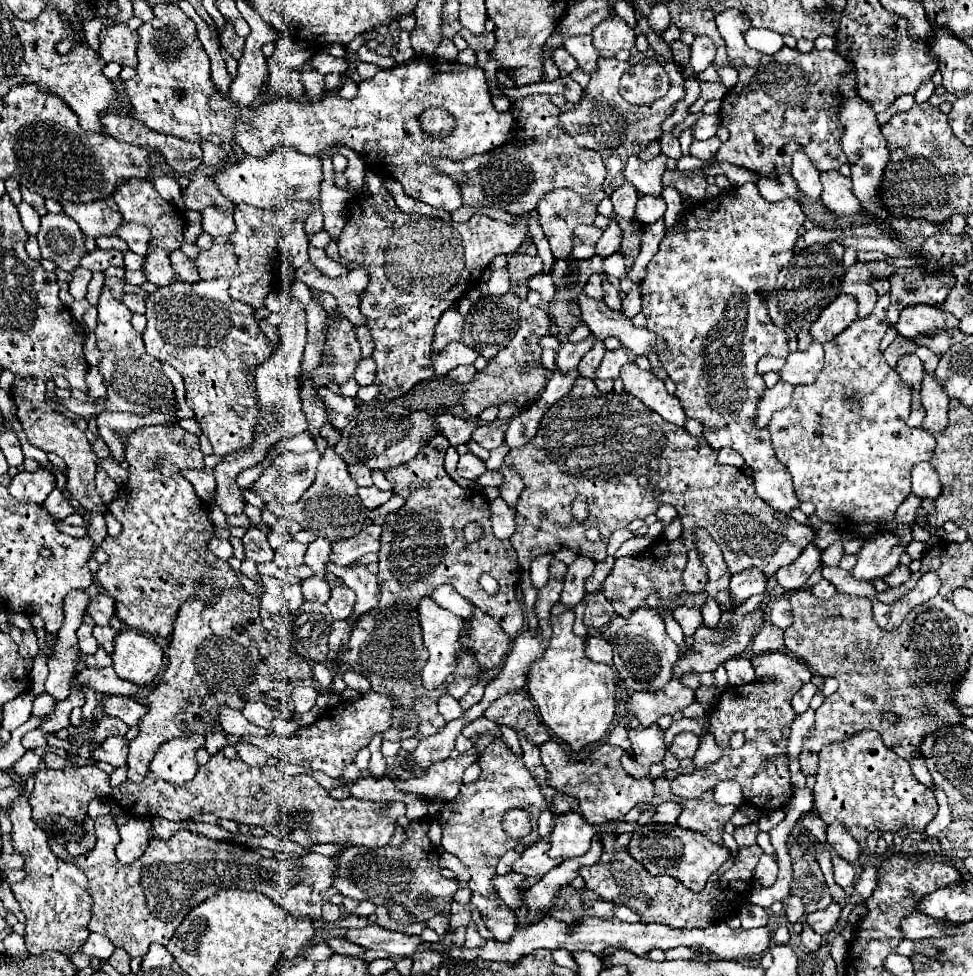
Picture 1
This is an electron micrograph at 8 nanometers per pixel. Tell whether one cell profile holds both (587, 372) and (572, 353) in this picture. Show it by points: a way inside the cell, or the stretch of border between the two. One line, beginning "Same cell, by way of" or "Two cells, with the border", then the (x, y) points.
Two cells, with the border (577, 369), (580, 360), (594, 345), (595, 339)

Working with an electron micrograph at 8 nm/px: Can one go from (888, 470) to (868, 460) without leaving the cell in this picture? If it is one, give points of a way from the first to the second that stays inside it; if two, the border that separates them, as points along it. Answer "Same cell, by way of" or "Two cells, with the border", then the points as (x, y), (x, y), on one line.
Same cell, by way of (876, 466)

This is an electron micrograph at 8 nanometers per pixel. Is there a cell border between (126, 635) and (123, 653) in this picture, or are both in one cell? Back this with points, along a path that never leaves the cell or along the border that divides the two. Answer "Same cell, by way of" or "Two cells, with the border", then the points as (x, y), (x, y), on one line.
Same cell, by way of (124, 644)

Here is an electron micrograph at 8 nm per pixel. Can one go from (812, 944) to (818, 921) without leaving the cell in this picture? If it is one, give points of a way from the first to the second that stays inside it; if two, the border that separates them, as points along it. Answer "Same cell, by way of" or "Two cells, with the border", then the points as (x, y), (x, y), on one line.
Two cells, with the border (803, 923), (806, 923), (810, 928), (812, 928), (812, 930), (814, 930), (816, 934), (823, 936)

